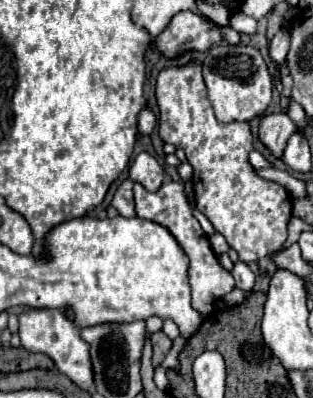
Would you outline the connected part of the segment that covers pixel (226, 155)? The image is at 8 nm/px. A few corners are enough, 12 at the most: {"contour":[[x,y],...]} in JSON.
{"contour":[[201,65],[157,77],[159,135],[243,263],[287,239],[289,193],[255,175],[249,123],[219,123]]}

